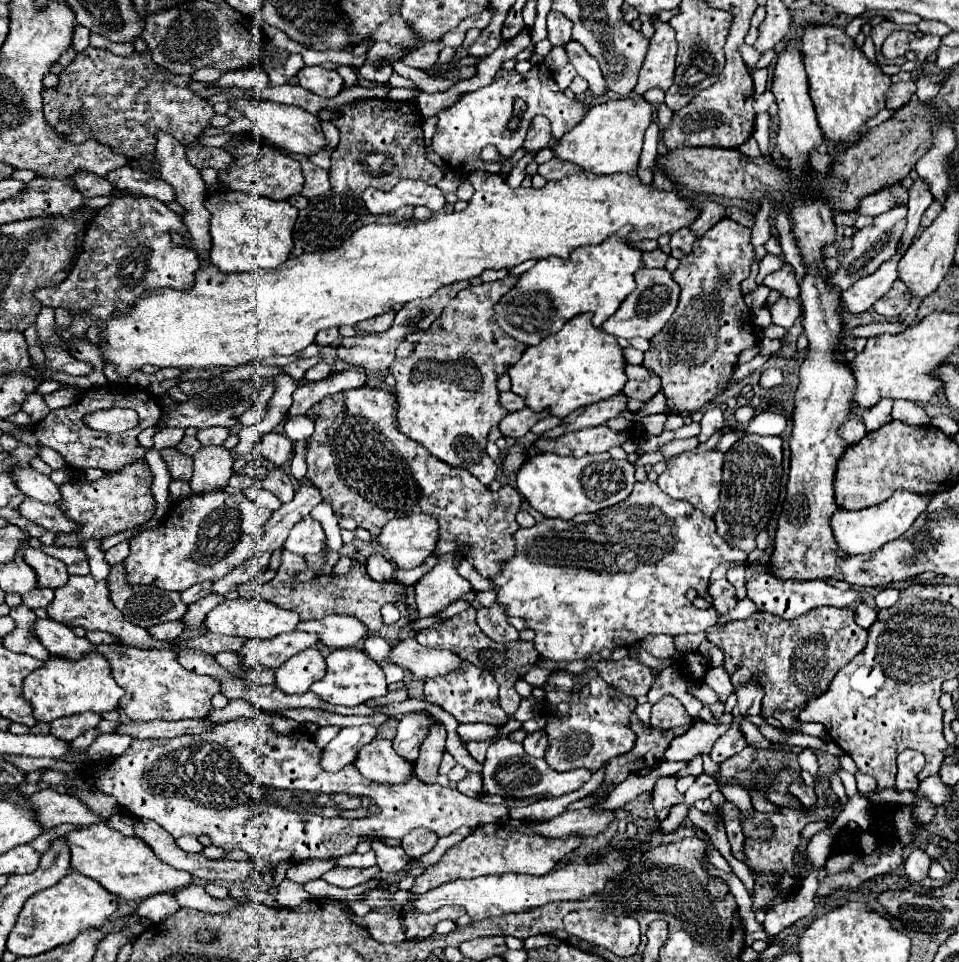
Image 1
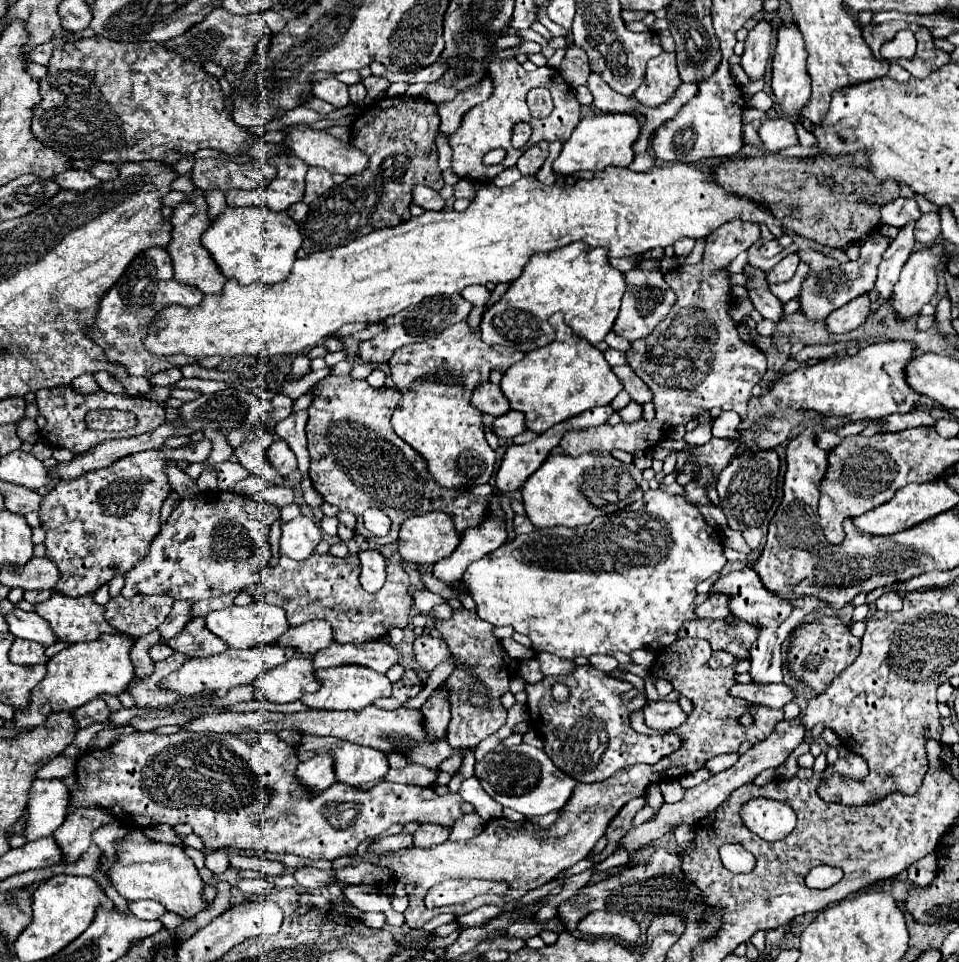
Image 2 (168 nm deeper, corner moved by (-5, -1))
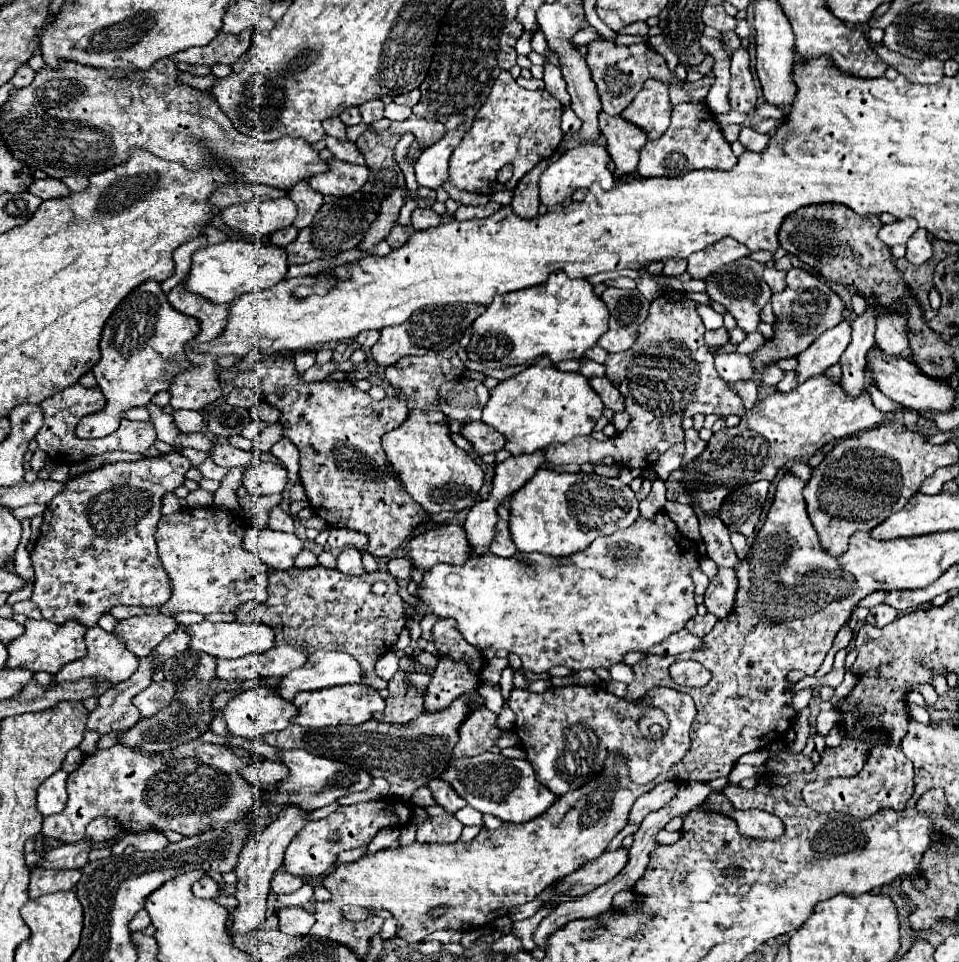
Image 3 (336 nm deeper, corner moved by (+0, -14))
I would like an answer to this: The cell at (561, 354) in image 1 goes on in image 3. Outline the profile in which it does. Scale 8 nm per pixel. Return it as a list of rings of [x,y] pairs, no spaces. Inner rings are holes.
[[[544,354],[512,378],[500,382],[484,408],[484,424],[496,428],[506,438],[506,450],[514,456],[544,450],[556,442],[568,442],[574,436],[590,434],[602,416],[604,404],[588,386],[588,378],[580,372],[560,372]]]

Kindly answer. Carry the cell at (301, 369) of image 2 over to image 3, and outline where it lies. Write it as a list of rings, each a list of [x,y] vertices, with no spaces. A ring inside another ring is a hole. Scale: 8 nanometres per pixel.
[[[300,352],[300,354],[296,354],[296,370],[298,370],[298,374],[304,374],[314,362],[316,362],[316,352]]]

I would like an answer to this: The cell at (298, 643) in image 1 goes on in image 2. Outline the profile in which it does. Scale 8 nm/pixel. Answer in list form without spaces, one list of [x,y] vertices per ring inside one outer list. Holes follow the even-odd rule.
[[[263,645],[263,647],[253,647],[253,649],[227,649],[221,655],[205,657],[205,659],[187,659],[177,671],[169,673],[167,677],[161,679],[161,689],[169,689],[173,693],[179,693],[183,697],[197,695],[201,691],[217,691],[217,689],[233,689],[237,685],[253,683],[261,673],[289,661],[295,657],[295,649],[285,649],[279,645]]]

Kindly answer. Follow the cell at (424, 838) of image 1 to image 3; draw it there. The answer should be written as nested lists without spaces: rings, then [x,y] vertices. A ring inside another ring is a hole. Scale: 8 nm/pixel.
[[[454,814],[428,818],[418,826],[416,842],[418,844],[450,844],[460,838],[462,824],[454,818]]]

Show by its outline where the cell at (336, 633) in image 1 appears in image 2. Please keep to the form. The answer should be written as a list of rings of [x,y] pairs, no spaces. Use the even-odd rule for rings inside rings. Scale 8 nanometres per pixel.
[[[309,621],[299,627],[291,627],[277,641],[277,645],[293,647],[297,653],[307,657],[331,643],[333,643],[333,631],[327,621]]]

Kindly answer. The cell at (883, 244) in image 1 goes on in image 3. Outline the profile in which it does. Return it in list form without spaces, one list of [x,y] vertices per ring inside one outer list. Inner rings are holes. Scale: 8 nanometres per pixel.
[[[792,268],[786,278],[786,290],[780,294],[772,296],[772,306],[776,314],[776,324],[774,324],[774,338],[768,340],[764,346],[760,346],[752,358],[754,358],[754,368],[762,364],[770,364],[780,358],[796,356],[802,350],[806,350],[824,330],[836,326],[836,322],[842,320],[842,312],[846,310],[846,304],[842,298],[834,292],[824,294],[824,282],[818,280],[818,276],[810,274],[804,268]]]

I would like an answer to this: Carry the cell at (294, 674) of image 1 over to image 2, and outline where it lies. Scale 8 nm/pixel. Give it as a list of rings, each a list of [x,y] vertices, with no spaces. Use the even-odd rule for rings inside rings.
[[[293,657],[287,663],[269,669],[259,679],[253,681],[255,697],[267,703],[293,703],[305,693],[315,693],[319,689],[317,677],[313,673],[313,661],[307,657]]]

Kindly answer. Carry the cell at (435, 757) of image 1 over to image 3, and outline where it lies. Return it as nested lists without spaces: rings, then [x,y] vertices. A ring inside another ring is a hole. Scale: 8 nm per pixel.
[[[440,656],[440,664],[432,674],[424,696],[424,712],[446,710],[454,698],[474,688],[476,684],[476,674],[472,674],[464,662],[454,662],[452,658]]]

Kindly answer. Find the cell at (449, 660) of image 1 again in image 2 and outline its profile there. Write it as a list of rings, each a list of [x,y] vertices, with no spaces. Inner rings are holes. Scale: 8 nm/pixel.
[[[369,641],[359,645],[335,643],[313,655],[313,669],[319,671],[337,665],[363,665],[377,673],[385,673],[399,659],[401,659],[399,651],[385,641]]]

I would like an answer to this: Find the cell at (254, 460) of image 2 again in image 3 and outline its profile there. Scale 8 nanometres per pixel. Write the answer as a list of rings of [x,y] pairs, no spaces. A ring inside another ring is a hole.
[[[218,444],[218,446],[212,450],[210,456],[212,456],[212,460],[214,460],[218,466],[224,466],[224,468],[250,466],[252,460],[256,458],[254,452],[244,452],[244,450],[232,448],[230,444]]]

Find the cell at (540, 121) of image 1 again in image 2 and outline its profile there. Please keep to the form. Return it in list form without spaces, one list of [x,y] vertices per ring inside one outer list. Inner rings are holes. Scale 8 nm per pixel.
[[[541,141],[541,145],[533,145],[533,149],[527,149],[521,155],[521,159],[517,161],[517,169],[521,171],[521,175],[535,175],[541,169],[541,165],[549,153],[547,145],[549,145],[547,141]]]

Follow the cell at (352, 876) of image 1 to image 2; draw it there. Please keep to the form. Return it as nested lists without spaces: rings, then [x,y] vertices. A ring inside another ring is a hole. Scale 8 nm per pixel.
[[[297,867],[293,877],[295,881],[307,889],[307,891],[313,891],[313,889],[321,889],[325,885],[331,885],[333,883],[333,877],[331,877],[333,869],[315,869],[315,867]]]

